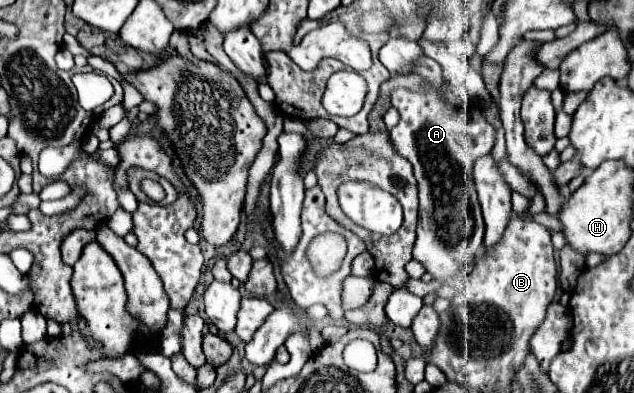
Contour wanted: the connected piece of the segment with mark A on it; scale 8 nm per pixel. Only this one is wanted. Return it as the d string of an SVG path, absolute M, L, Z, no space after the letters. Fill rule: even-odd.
M421 57L415 73L423 75L431 87L415 93L409 89L395 89L391 105L399 111L399 123L389 131L395 151L413 165L419 189L419 223L413 259L445 283L451 283L459 273L473 265L483 249L483 215L473 185L473 161L493 149L495 129L479 113L479 121L467 119L441 99L441 67L429 57Z

